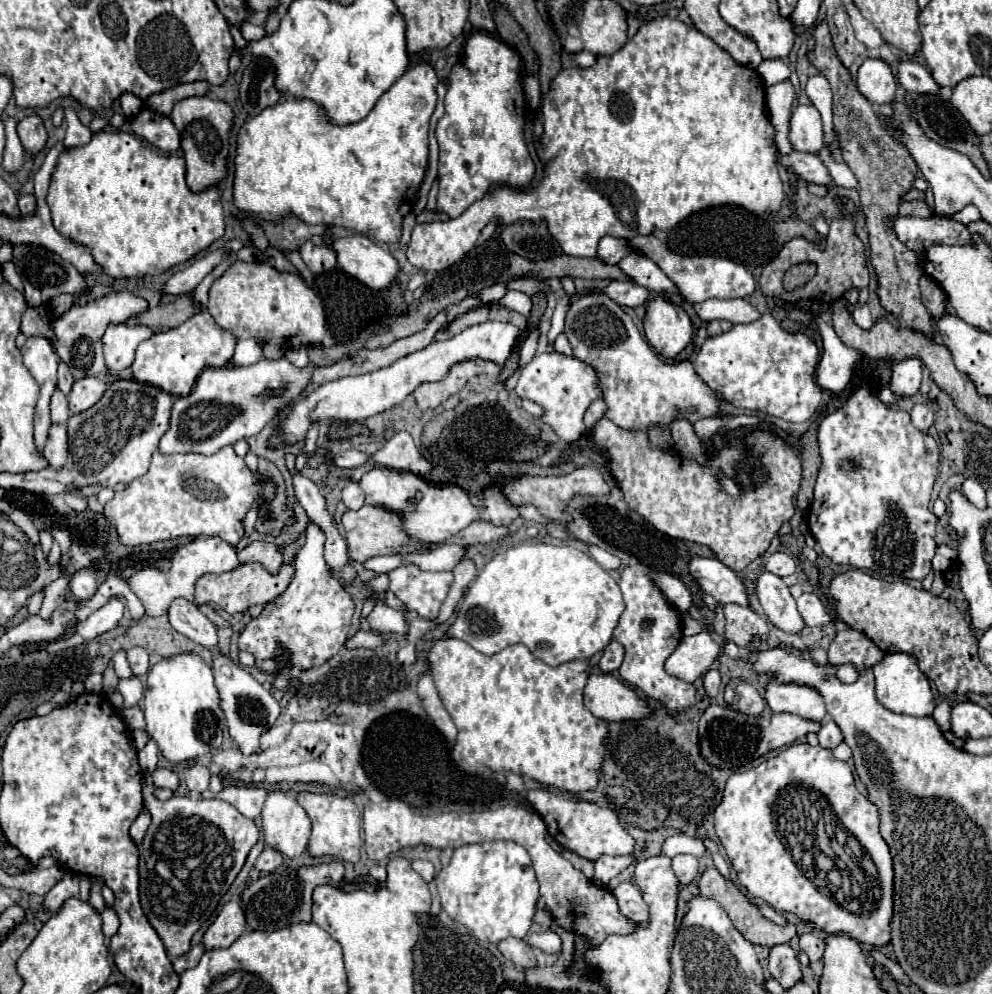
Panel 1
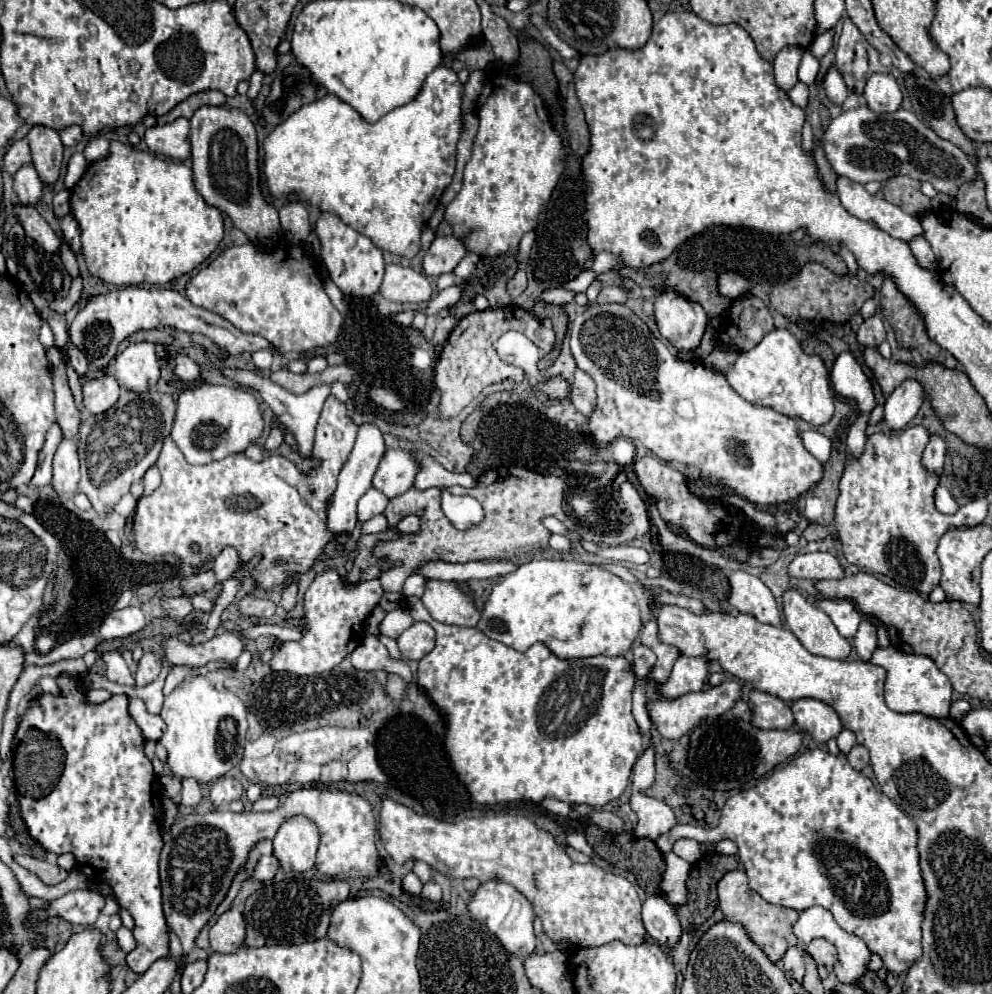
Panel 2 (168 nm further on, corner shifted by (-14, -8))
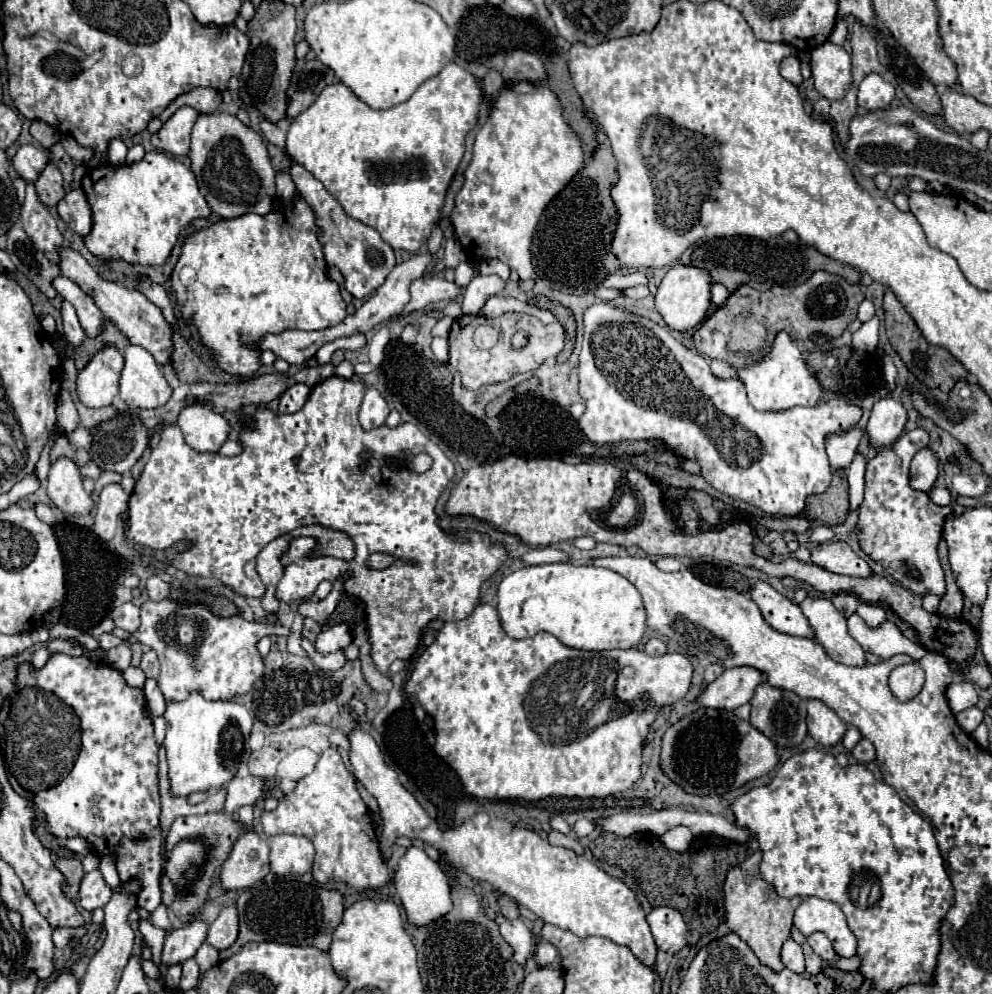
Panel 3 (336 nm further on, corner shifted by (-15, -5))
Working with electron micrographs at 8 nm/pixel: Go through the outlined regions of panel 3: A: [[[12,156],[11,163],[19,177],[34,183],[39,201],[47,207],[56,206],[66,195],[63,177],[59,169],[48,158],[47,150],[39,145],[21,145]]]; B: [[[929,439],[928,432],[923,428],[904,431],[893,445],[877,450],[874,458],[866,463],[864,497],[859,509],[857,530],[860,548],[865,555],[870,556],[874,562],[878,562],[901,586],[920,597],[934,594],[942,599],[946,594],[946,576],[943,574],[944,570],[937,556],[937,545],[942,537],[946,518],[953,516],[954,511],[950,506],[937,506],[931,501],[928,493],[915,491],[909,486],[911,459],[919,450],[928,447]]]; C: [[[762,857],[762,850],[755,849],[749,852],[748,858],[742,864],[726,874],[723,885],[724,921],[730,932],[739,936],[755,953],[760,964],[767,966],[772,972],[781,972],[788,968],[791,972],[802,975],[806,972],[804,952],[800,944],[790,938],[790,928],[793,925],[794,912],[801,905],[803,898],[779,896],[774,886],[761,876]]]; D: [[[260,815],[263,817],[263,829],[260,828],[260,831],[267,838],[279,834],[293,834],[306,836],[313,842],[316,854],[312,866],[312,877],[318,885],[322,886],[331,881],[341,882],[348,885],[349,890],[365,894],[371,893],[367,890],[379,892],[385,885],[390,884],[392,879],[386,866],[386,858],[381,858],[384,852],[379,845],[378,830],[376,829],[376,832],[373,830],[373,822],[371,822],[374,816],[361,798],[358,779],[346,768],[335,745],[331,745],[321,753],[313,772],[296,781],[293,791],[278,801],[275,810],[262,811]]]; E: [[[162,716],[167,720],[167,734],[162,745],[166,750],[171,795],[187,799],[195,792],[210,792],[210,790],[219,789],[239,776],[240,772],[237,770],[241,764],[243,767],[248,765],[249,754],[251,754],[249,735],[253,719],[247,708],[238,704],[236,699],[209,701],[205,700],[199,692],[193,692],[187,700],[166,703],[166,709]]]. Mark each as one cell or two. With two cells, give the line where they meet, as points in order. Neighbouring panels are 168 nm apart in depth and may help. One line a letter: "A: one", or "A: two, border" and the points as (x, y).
A: two, border (51, 161), (40, 172), (34, 182)
B: one
C: two, border (789, 936), (781, 944), (780, 948), (780, 961), (784, 967)
D: one
E: one

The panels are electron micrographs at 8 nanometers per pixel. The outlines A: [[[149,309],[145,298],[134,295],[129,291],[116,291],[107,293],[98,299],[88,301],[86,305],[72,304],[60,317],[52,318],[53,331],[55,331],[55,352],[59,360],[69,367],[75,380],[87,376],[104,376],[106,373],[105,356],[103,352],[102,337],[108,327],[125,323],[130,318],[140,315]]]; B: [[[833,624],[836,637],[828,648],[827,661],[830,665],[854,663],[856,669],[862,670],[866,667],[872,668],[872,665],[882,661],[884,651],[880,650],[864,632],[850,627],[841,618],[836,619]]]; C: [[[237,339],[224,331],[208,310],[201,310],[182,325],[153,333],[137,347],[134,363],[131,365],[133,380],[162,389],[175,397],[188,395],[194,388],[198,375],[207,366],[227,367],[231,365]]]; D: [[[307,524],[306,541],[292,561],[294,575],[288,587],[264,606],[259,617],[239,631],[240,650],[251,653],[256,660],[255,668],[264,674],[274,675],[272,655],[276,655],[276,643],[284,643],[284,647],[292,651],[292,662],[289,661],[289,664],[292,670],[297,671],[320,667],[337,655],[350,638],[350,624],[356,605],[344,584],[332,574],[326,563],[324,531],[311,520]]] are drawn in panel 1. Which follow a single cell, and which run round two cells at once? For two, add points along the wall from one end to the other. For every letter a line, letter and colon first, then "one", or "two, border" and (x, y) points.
A: one
B: one
C: one
D: one

